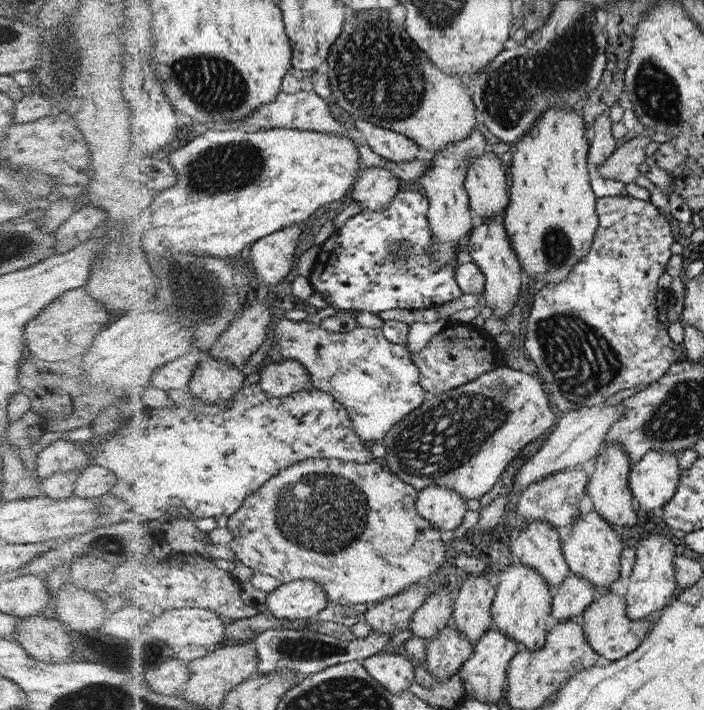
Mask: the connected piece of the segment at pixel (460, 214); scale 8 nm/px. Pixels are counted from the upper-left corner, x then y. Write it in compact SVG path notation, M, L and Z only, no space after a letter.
M474 129L466 138L456 141L456 144L449 144L432 156L428 172L416 181L417 186L422 188L431 200L431 208L428 211L428 229L432 232L433 238L431 248L427 249L431 256L432 270L438 270L442 265L449 265L456 259L458 246L462 246L468 241L468 236L476 224L474 216L471 214L470 198L464 189L464 182L468 166L472 164L474 158L484 154L488 147L484 135Z

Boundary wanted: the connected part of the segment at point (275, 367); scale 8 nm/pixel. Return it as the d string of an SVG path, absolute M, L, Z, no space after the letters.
M286 358L272 362L260 375L263 389L277 397L300 392L310 387L313 379L311 370L305 364Z

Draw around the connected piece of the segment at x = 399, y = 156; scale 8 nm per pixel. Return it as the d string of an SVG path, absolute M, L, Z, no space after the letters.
M358 120L357 126L365 134L365 138L380 157L394 162L412 162L420 152L418 144L407 136L392 129L380 128L367 120Z

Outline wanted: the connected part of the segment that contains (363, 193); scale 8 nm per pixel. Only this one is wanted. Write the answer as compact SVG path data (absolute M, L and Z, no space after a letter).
M372 167L365 169L356 182L352 198L362 203L364 212L382 212L398 192L398 177L386 167Z

